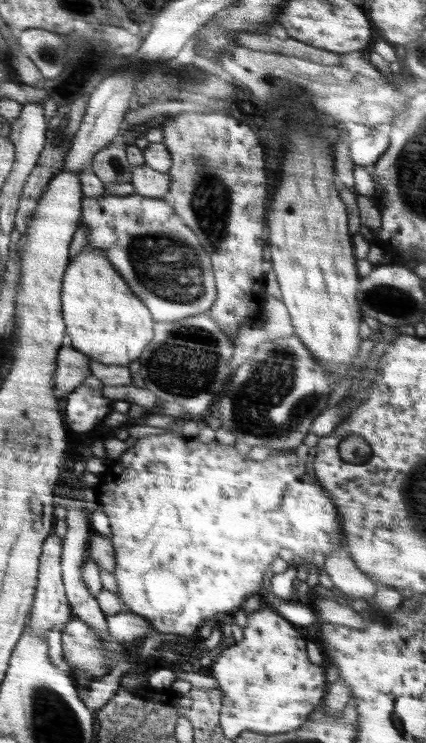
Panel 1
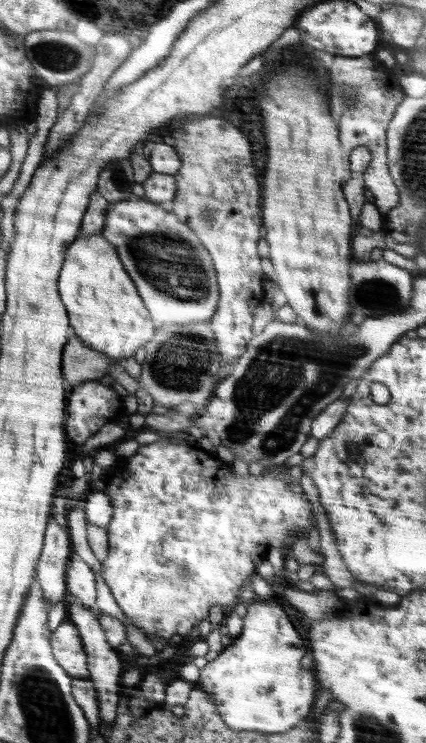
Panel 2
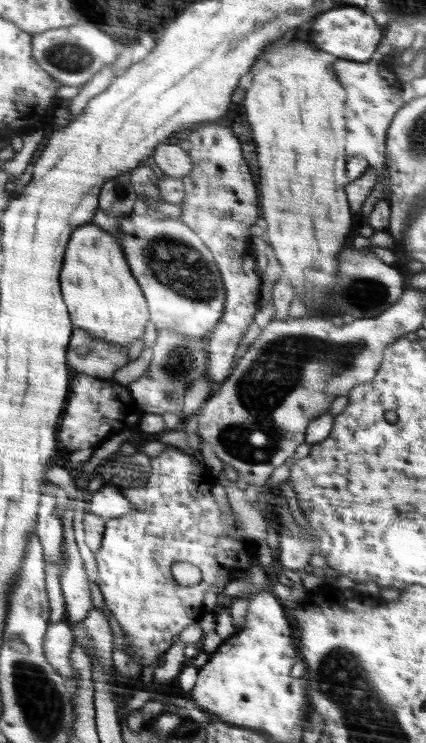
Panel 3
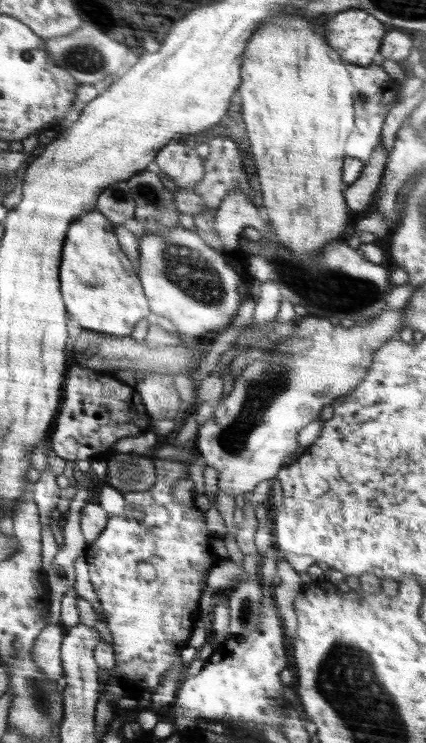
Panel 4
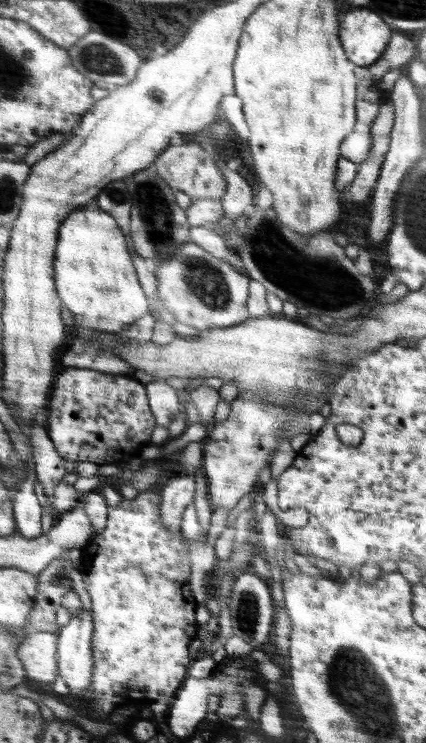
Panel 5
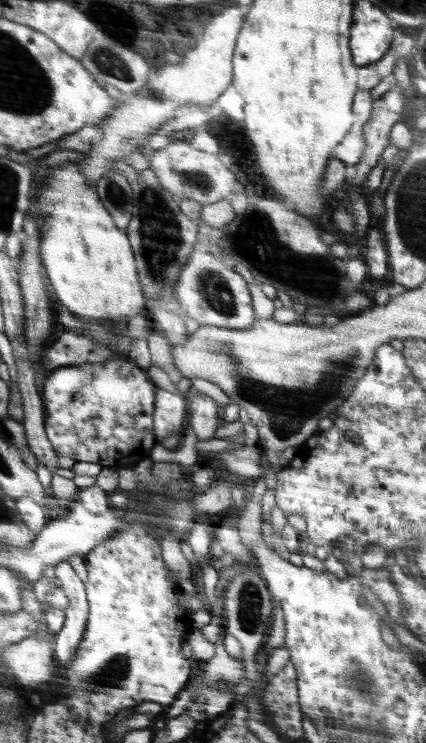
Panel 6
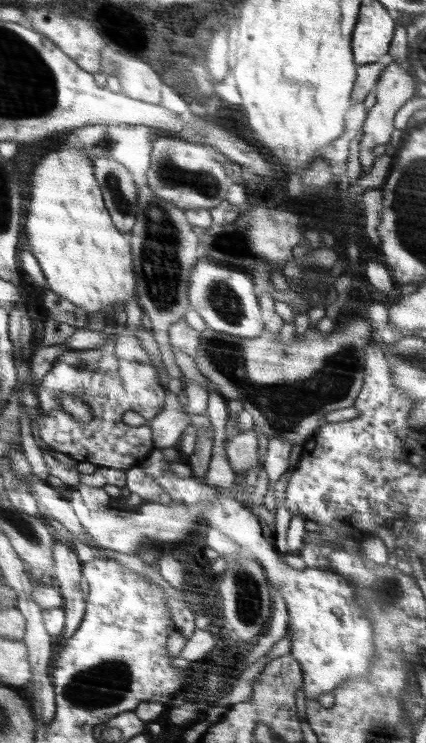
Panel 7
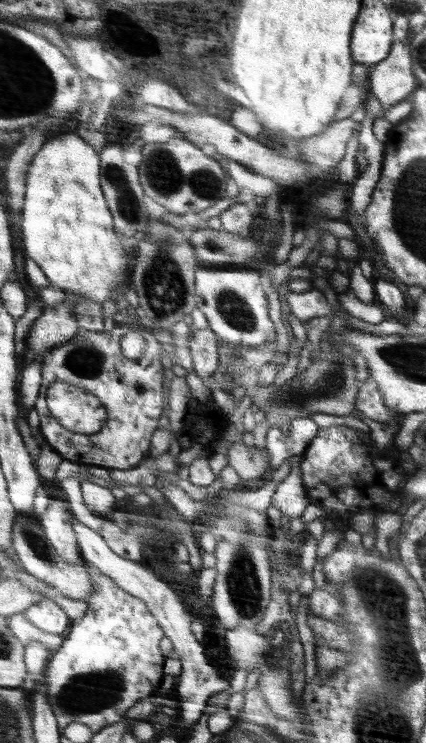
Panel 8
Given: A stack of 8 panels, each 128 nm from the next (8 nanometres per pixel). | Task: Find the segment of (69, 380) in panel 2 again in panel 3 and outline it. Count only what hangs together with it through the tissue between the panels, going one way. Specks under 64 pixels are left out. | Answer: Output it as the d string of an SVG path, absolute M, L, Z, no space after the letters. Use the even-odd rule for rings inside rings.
M77 329L72 333L71 347L68 348L68 364L74 374L89 375L111 380L114 372L129 363L127 350L102 342L96 337Z

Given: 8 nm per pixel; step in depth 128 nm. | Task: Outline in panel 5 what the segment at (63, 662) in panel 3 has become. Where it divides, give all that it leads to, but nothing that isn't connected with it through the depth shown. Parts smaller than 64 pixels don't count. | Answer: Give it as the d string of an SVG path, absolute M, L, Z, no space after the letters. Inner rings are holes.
M37 632L19 643L15 660L22 663L26 678L33 683L54 682L59 676L56 632Z

